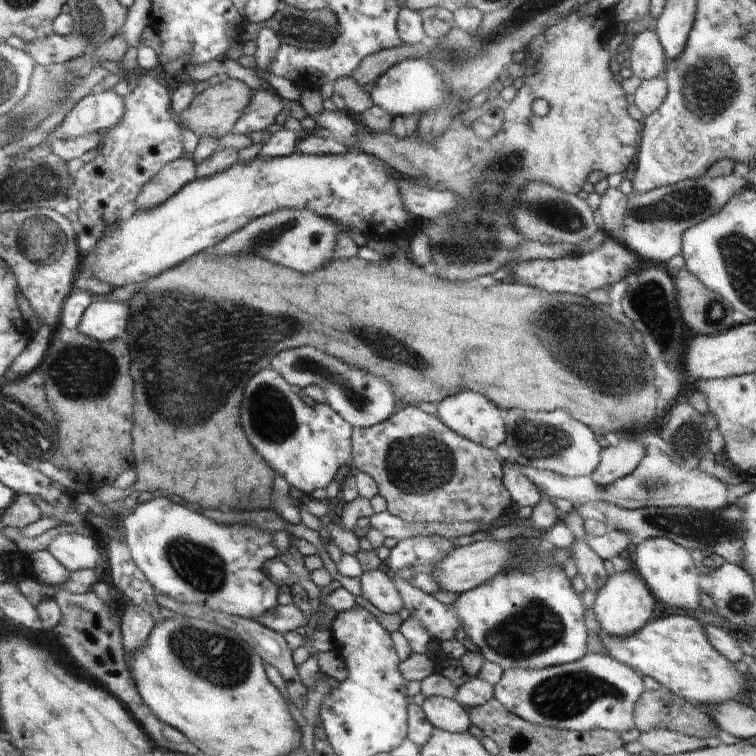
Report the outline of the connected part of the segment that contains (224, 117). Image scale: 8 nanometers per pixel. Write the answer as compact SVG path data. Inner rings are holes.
M228 77L224 82L214 84L214 86L206 88L196 95L188 108L184 112L180 112L176 119L182 129L194 132L198 138L204 136L204 134L220 138L232 130L252 96L254 96L254 91L247 84L244 84L241 80Z

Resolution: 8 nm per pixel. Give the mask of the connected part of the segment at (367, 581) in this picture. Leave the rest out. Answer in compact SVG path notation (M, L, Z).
M372 570L361 576L362 596L386 614L399 613L403 608L403 601L395 588L393 580L382 570Z

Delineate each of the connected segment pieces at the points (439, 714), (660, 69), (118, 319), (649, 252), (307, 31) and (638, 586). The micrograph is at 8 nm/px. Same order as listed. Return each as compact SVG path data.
M438 696L426 697L422 704L426 719L435 727L450 733L464 733L471 727L469 714L456 699Z
M654 30L640 32L633 40L630 54L631 70L640 80L665 76L668 59Z
M112 300L92 302L84 311L77 331L98 342L118 339L126 330L129 306Z
M707 174L700 178L678 181L672 186L664 186L627 196L624 220L622 220L622 242L644 263L665 265L670 258L681 253L682 235L688 228L706 220L708 216L720 212L720 208L748 186L748 179L732 174L720 178L710 178Z
M282 4L280 10L262 26L274 30L281 44L306 51L326 48L336 40L340 26L332 10L304 10Z
M632 570L609 576L593 603L600 628L608 635L630 635L642 629L654 617L656 598Z

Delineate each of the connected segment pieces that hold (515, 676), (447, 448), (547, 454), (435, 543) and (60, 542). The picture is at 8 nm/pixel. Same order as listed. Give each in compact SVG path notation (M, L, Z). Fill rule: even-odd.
M588 652L581 660L566 665L544 669L507 669L495 686L494 698L507 712L537 726L579 732L609 731L622 735L625 743L631 743L639 738L640 733L633 720L633 711L644 692L641 674L609 656Z
M399 405L399 407L384 422L375 424L368 428L352 429L352 460L353 471L362 471L372 477L378 486L378 494L387 502L387 511L406 522L442 522L450 523L474 523L480 524L480 527L494 526L500 523L504 510L512 504L510 493L503 482L503 461L495 449L489 449L474 441L468 440L453 430L450 430L436 415L428 414L415 405Z
M512 408L503 412L503 417L506 425L505 443L510 449L511 463L567 477L588 476L596 470L603 448L592 429L572 418L566 408L538 412Z
M416 536L399 541L387 558L390 572L406 580L411 586L420 588L428 595L441 591L435 577L437 565L455 552L456 544L450 537Z
M75 533L54 536L47 550L70 573L78 569L95 569L105 553L94 538Z

